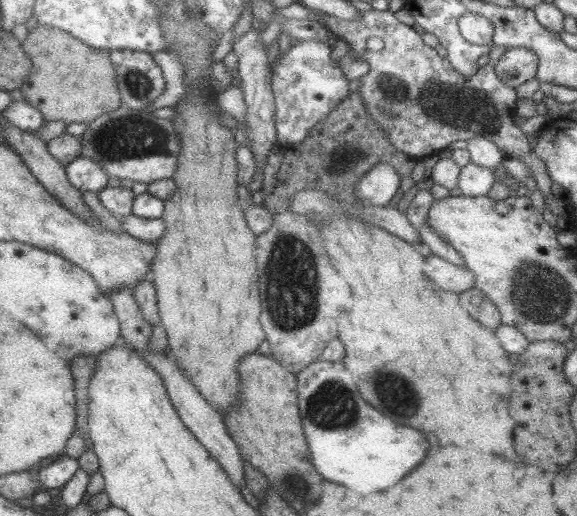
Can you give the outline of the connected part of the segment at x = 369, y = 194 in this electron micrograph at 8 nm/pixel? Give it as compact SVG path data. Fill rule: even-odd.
M377 163L357 182L353 195L364 205L386 206L392 204L400 185L401 177L388 163Z

